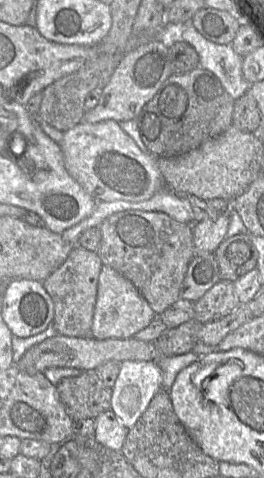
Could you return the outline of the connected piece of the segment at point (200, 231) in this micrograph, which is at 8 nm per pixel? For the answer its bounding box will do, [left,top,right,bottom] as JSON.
[192,200,233,253]

